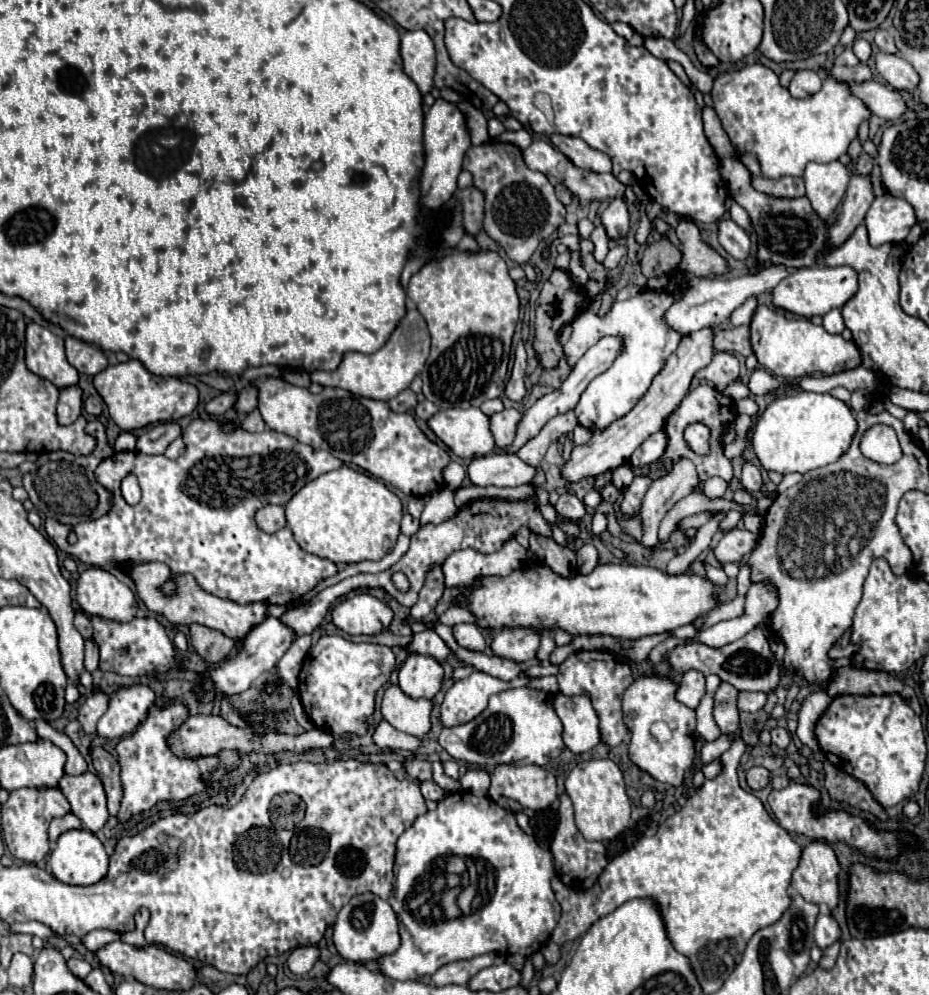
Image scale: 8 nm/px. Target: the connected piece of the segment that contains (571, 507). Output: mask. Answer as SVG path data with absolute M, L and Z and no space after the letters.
M565 491L565 493L559 495L559 501L557 501L555 509L557 509L559 515L563 515L563 517L567 517L571 521L579 521L585 515L583 501L577 499L577 495L569 493L569 491Z

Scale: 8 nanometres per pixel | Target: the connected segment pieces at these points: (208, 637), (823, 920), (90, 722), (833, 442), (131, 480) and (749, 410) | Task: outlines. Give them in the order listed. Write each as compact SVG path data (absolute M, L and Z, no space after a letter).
M203 625L189 627L189 643L195 649L195 653L203 657L209 665L223 663L229 657L229 653L233 653L237 647L237 643L227 639L223 633Z
M827 913L819 915L817 925L815 925L815 943L817 943L817 947L825 949L825 947L833 945L839 937L841 937L841 929L839 929L837 921Z
M93 693L79 707L77 721L81 723L81 727L83 727L85 733L89 733L89 735L95 733L95 727L97 727L99 717L107 711L107 701L109 701L109 697L105 693Z
M787 393L785 397L777 397L757 417L753 451L765 469L781 475L807 473L815 467L825 467L841 459L841 455L849 451L855 431L857 419L845 401L829 393Z
M127 475L125 481L121 483L121 493L129 505L137 505L141 501L141 487L137 485L137 477Z
M741 399L741 401L737 401L735 409L737 409L737 413L747 413L751 417L757 417L757 413L759 413L759 405L753 399Z

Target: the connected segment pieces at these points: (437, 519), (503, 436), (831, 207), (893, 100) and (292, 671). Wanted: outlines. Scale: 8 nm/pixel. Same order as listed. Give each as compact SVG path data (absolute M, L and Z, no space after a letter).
M443 487L437 493L431 493L425 499L425 509L421 513L421 523L441 523L445 519L451 519L457 513L457 507L453 503L453 491Z
M505 409L501 413L491 415L491 431L495 437L495 445L501 451L513 445L513 437L517 433L517 421L521 421L521 413L517 409Z
M839 161L809 163L805 167L803 179L807 187L807 199L811 201L813 211L823 223L827 223L845 197L851 179L849 169Z
M879 81L849 83L849 87L851 87L853 95L857 95L861 101L865 101L865 105L873 111L873 115L877 115L885 121L895 121L909 111L901 93L897 93L891 87L885 87Z
M303 635L303 637L297 637L295 643L289 647L289 651L283 655L283 659L275 665L275 675L277 679L287 685L291 691L297 689L299 685L299 671L301 671L301 665L309 653L309 647L311 647L311 635Z

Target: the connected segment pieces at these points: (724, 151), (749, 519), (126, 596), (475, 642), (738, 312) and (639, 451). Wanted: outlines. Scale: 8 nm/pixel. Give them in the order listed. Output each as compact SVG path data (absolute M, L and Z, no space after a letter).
M711 107L703 109L703 123L705 123L705 135L709 139L709 143L713 145L715 153L725 159L725 157L737 157L727 133L721 127L721 121L717 117L717 113Z
M747 515L743 517L743 523L745 523L745 529L751 531L751 533L761 533L761 525L763 525L763 517L761 515Z
M91 567L77 581L77 603L91 617L133 621L137 599L133 591L105 569Z
M459 623L453 627L453 635L457 639L457 643L465 649L471 649L471 651L483 651L485 647L485 639L483 639L483 633L477 625L467 625L467 623Z
M749 297L741 307L737 307L731 315L731 325L733 327L739 327L739 325L747 325L751 323L751 317L755 313L755 307L757 307L757 299L755 297Z
M659 431L657 447L637 447L635 453L631 455L631 465L633 467L649 467L663 455L665 447L667 447L667 435L663 431Z

